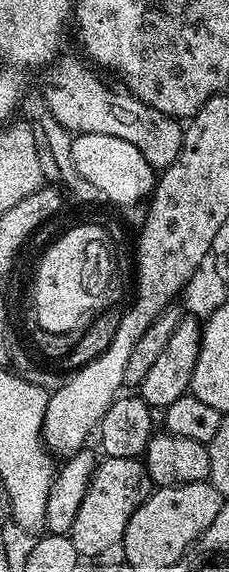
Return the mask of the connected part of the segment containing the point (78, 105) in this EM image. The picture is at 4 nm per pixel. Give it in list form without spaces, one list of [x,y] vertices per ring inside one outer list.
[[[64,60],[54,63],[44,73],[45,108],[63,127],[72,134],[109,134],[123,138],[131,142],[156,170],[170,168],[177,161],[183,135],[183,124],[178,117],[168,116],[147,106],[147,102],[135,98],[128,91],[116,92],[108,88],[88,63]]]

